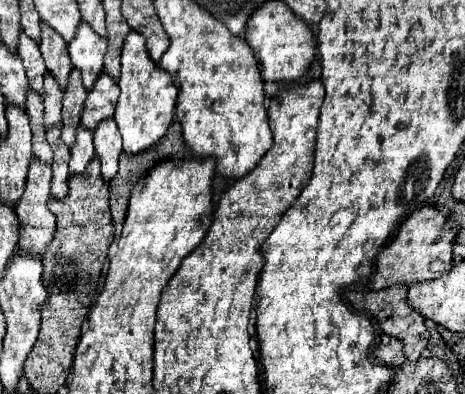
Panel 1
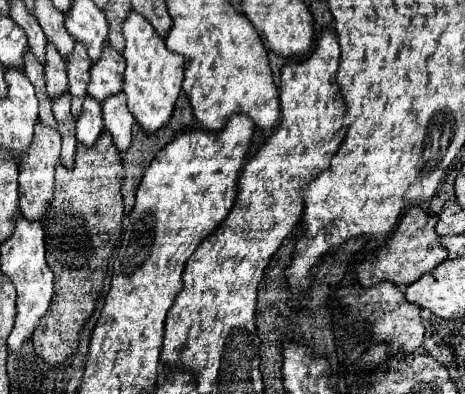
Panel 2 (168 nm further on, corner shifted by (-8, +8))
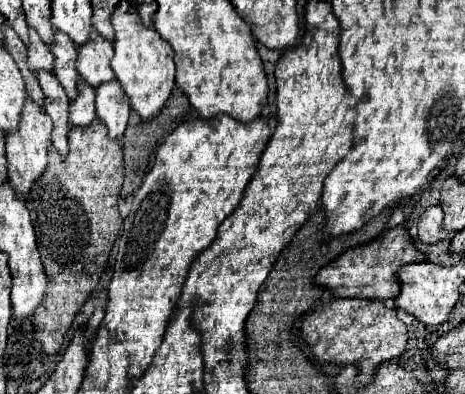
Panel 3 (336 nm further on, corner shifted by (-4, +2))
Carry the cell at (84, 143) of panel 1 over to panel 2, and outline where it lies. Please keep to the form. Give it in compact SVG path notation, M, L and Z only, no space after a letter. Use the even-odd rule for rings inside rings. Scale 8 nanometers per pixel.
M86 96L82 114L76 120L76 138L84 146L92 146L96 138L100 136L104 124L102 124L102 104L98 100L92 100L92 96Z

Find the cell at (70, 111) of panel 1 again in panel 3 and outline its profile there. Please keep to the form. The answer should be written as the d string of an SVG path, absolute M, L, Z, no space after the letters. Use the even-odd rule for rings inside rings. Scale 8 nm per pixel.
M62 32L54 34L54 42L50 46L54 54L54 74L64 86L68 98L74 102L78 96L78 72L76 72L76 58L78 58L78 48L76 44Z

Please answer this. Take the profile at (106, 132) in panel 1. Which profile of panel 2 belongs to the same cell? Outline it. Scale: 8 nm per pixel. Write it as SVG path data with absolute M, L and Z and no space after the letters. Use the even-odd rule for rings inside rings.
M124 92L112 94L112 96L108 96L108 100L102 102L102 118L104 118L106 130L114 138L116 148L120 152L126 152L126 148L130 146L130 132L132 132L134 118L128 112Z

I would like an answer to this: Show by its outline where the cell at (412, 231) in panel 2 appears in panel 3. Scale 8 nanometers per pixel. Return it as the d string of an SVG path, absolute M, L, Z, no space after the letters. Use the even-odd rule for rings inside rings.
M396 226L386 232L384 238L372 240L368 244L356 246L340 254L334 262L324 266L316 276L316 284L330 288L342 298L368 298L368 300L388 300L400 294L400 280L396 272L412 262L428 260L412 242L406 226Z

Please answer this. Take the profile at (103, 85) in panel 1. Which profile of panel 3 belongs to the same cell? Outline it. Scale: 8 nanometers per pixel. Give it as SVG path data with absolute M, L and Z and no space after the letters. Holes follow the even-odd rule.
M92 32L92 40L88 40L86 46L78 48L76 70L84 78L84 82L88 82L92 88L96 88L114 78L114 70L110 66L112 56L114 56L112 44L104 38L100 38L100 34Z

